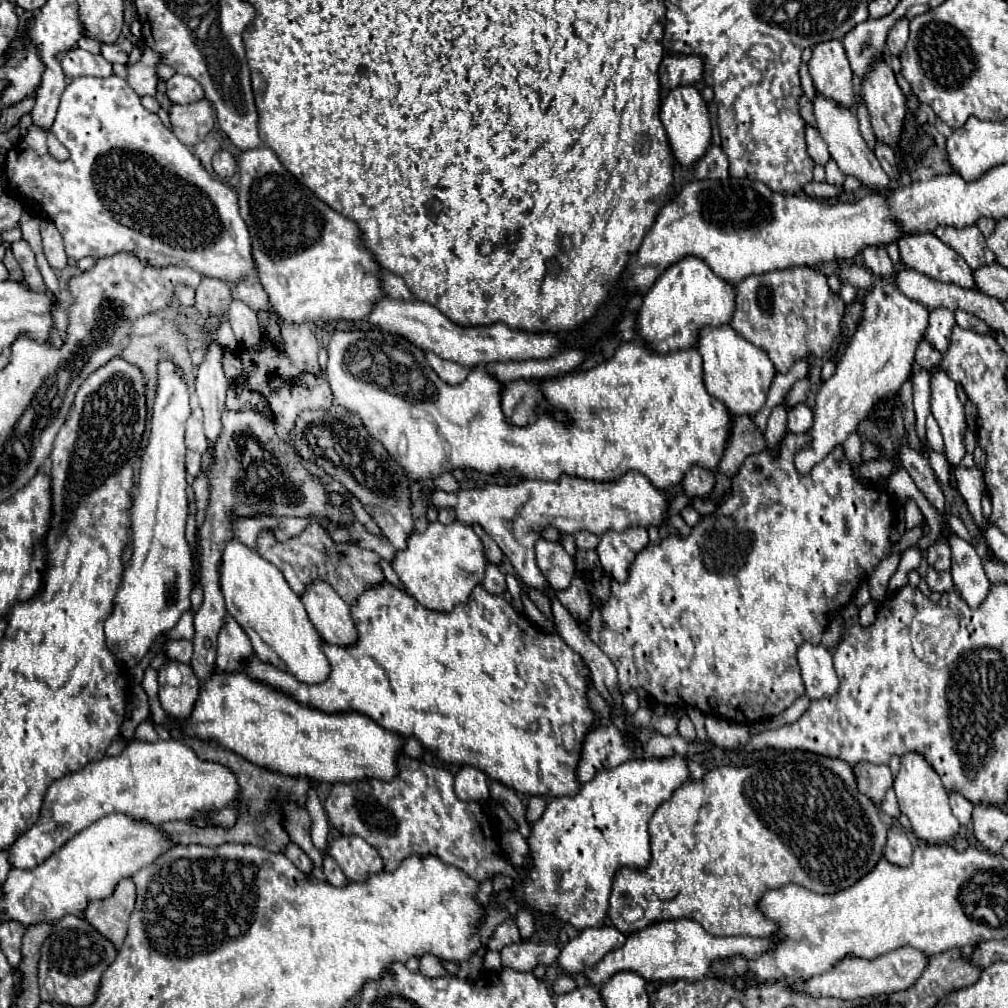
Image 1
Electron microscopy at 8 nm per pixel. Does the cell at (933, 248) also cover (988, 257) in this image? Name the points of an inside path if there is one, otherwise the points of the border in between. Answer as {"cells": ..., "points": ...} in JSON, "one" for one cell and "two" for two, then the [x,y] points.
{"cells":"two","points":[[934,232],[938,239],[941,239],[948,247],[956,251],[960,257],[963,257],[964,261],[973,270]]}

